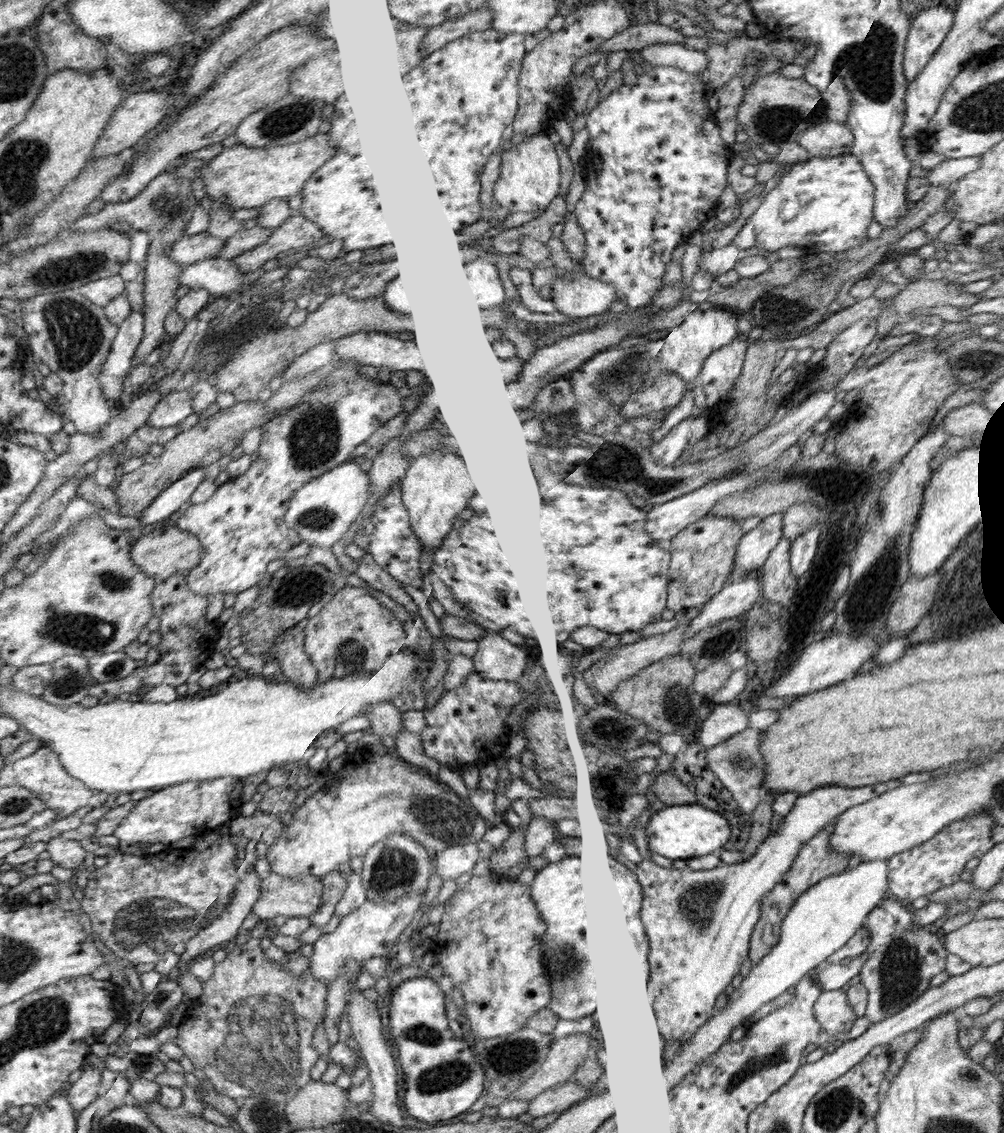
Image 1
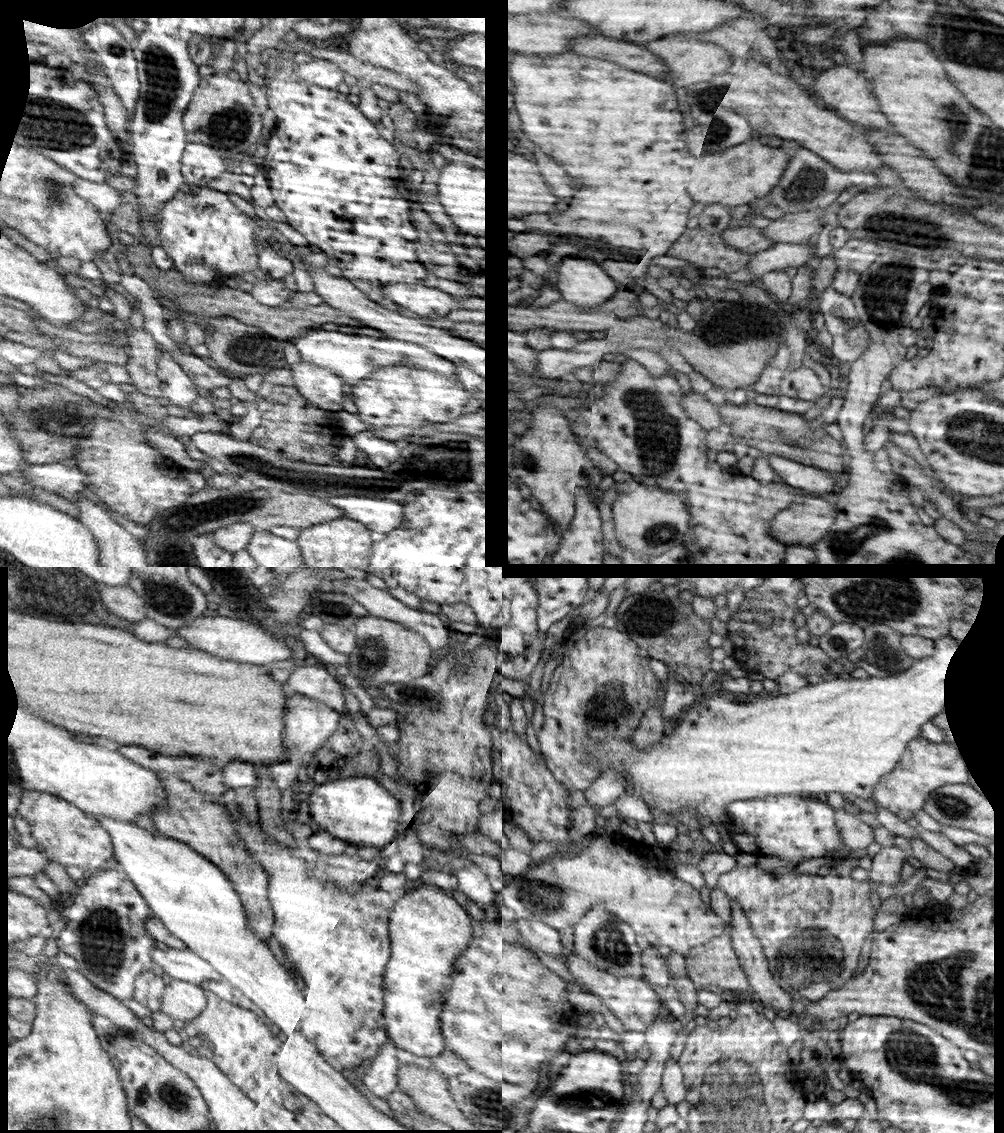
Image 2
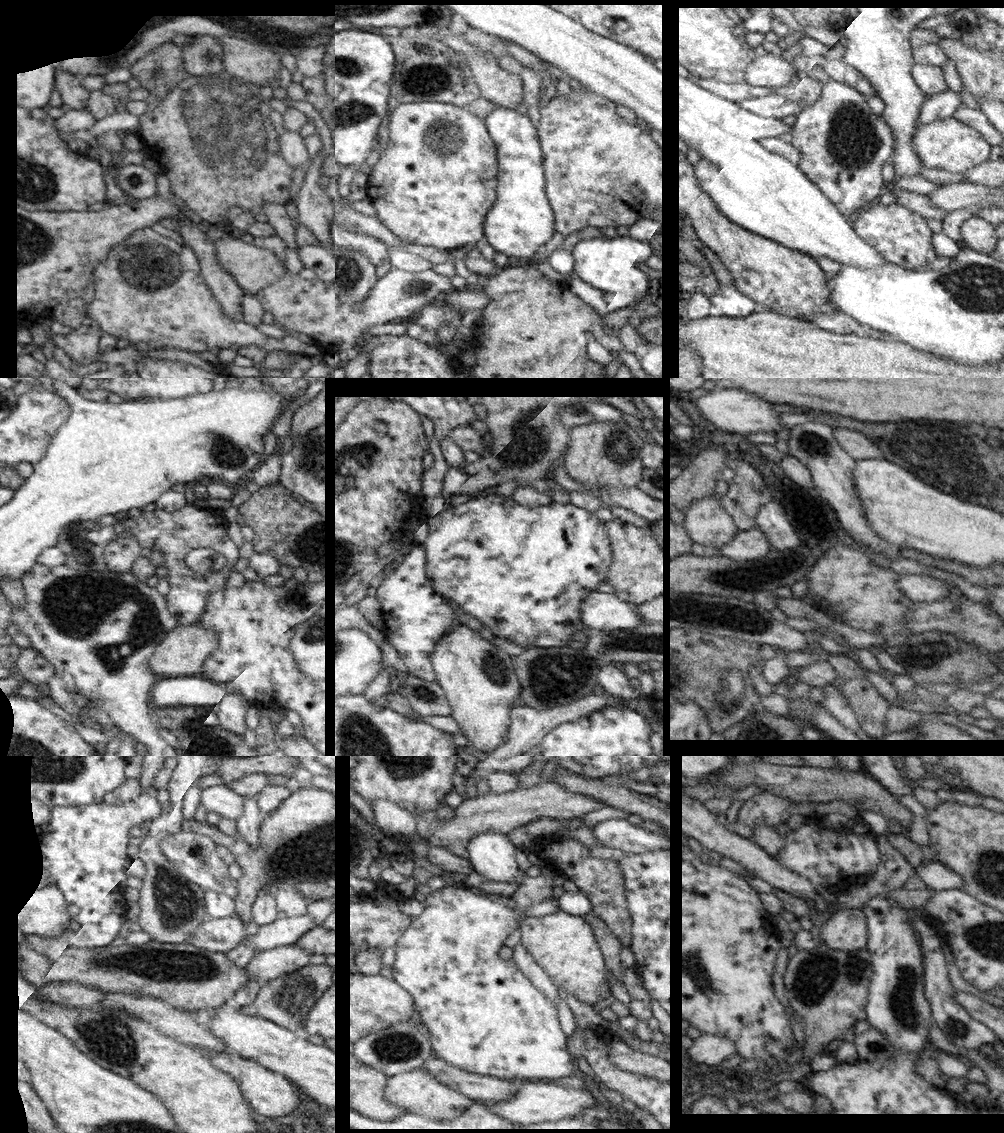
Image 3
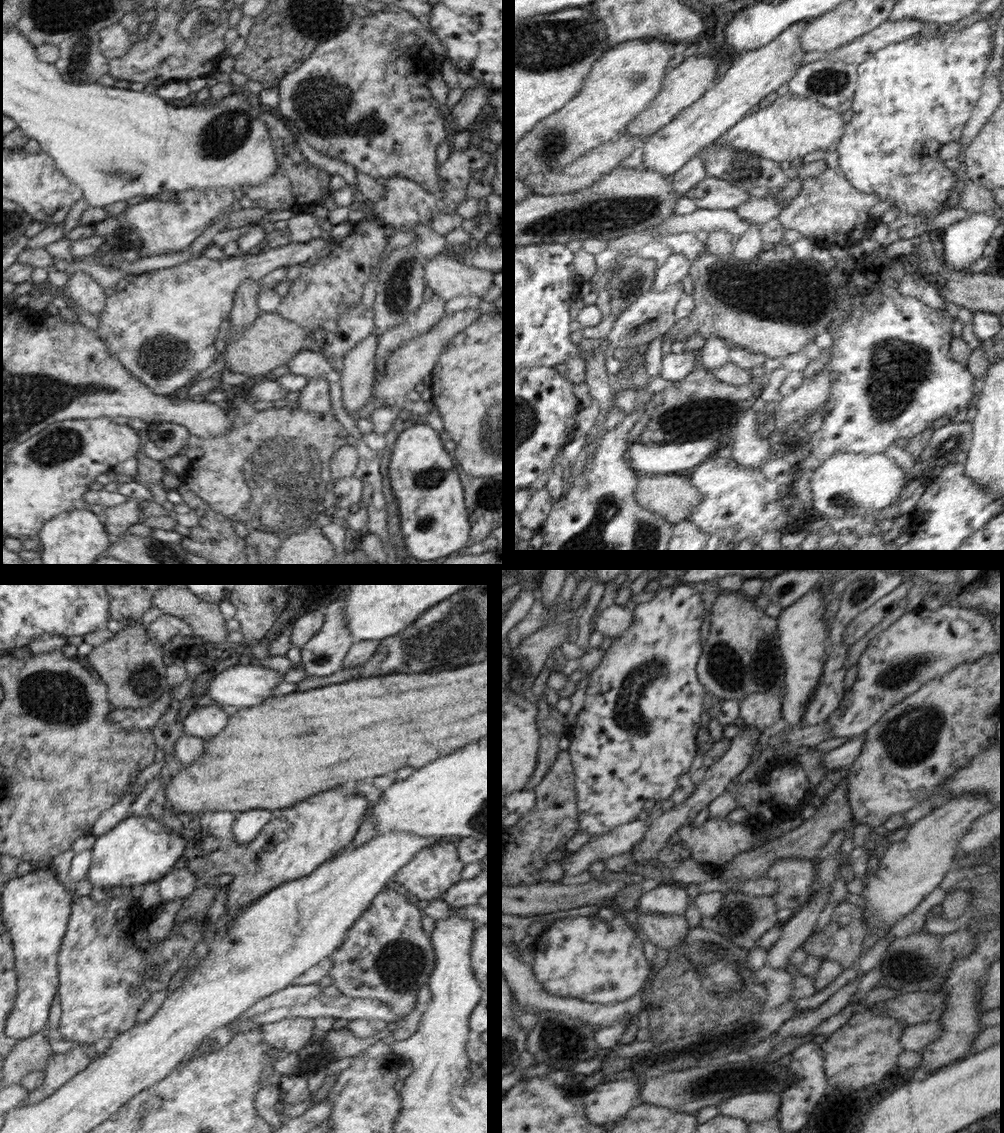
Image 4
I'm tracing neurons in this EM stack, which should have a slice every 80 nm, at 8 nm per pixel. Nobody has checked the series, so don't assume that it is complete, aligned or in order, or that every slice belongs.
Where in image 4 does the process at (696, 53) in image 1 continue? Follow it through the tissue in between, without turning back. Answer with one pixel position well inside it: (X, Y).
(614, 621)

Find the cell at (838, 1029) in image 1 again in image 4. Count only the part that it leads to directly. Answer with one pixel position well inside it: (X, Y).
(291, 1035)

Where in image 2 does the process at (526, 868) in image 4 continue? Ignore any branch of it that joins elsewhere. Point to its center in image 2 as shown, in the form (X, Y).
(439, 261)

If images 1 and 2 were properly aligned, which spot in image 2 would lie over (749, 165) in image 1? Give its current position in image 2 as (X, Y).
(249, 174)

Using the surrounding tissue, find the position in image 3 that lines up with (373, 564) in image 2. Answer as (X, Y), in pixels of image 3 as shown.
(612, 559)

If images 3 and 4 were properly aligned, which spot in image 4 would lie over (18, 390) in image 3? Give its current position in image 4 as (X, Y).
(34, 228)

